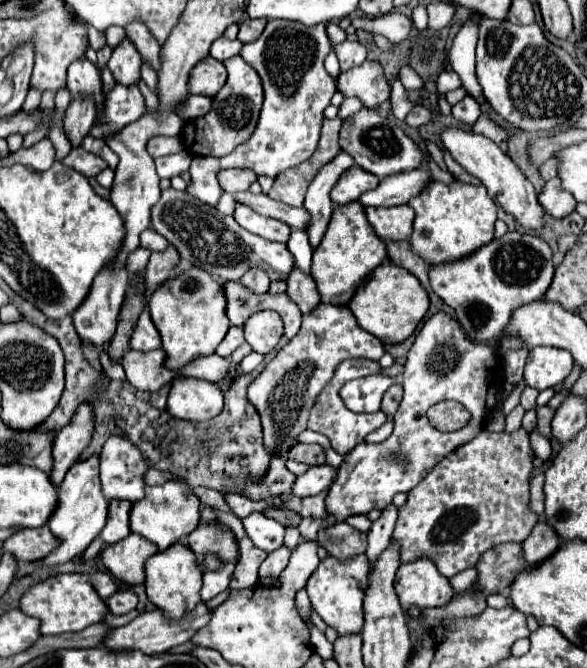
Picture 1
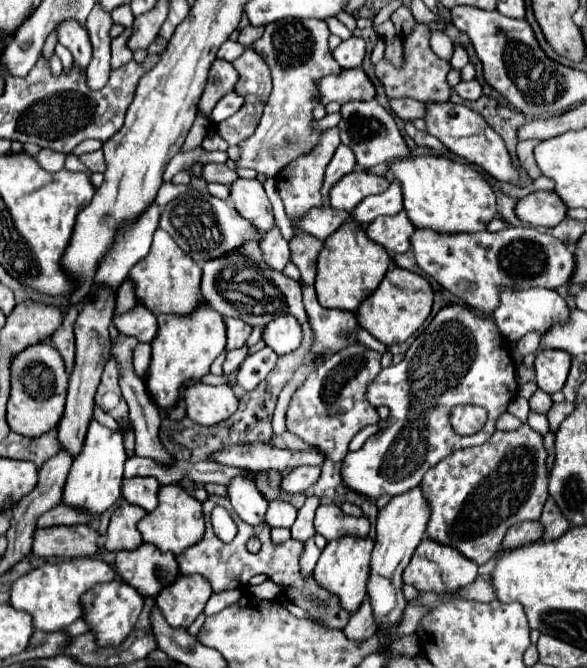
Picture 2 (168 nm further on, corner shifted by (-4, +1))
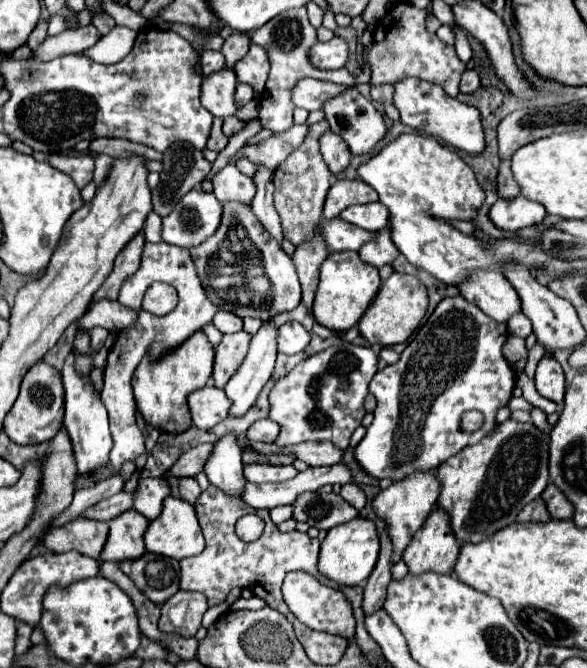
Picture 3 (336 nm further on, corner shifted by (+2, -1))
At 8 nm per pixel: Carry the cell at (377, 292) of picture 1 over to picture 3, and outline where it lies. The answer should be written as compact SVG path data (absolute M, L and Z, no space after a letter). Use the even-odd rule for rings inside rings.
M394 272L388 280L382 282L376 298L372 300L372 304L368 306L368 310L364 312L364 316L360 318L358 326L360 326L360 334L372 344L372 340L380 346L394 346L394 344L402 344L410 338L410 334L416 330L416 326L420 324L420 320L424 318L428 308L428 294L426 294L426 286L416 278L416 276L408 276L408 274L400 274Z

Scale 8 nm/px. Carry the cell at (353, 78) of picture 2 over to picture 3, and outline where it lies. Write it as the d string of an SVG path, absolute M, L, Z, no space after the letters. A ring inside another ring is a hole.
M302 78L296 88L292 90L292 102L298 108L306 110L322 110L324 102L340 96L348 86L334 84L334 82L324 82L324 80L314 80L314 78Z

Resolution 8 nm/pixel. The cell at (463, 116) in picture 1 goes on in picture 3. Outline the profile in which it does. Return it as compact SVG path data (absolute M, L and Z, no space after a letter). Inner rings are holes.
M466 70L464 74L462 74L462 80L460 80L460 92L462 94L472 94L474 90L478 90L480 88L480 78L478 78L478 74L474 72L474 70Z

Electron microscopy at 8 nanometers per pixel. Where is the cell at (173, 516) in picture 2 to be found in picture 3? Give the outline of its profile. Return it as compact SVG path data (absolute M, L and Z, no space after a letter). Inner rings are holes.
M168 496L164 500L164 508L160 512L158 518L154 518L144 534L144 542L146 542L146 550L160 554L160 556L168 556L174 560L182 560L188 556L196 556L204 550L204 536L194 512L194 506L182 498L172 498Z

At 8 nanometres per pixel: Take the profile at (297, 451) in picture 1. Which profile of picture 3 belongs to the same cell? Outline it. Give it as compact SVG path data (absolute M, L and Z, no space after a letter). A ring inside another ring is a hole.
M264 418L264 420L258 420L258 422L254 422L250 426L246 438L258 440L258 442L276 442L278 434L280 434L280 426L276 422L272 422L272 420Z

